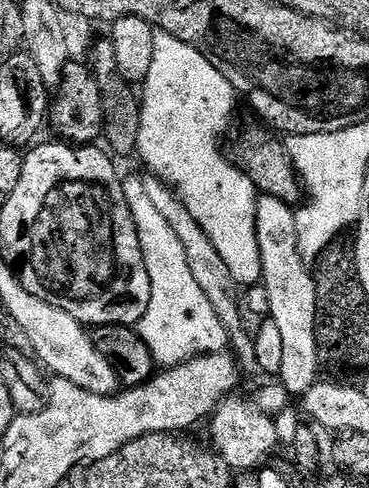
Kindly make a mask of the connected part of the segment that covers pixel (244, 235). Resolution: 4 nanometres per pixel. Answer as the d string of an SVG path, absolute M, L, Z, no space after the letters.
M155 33L154 51L152 52L152 68L148 68L148 76L146 81L140 86L140 105L142 115L140 116L140 132L138 133L138 149L137 153L142 154L142 158L146 161L146 166L150 169L149 173L158 181L170 187L177 199L182 202L184 208L191 213L192 219L207 234L208 240L211 241L212 248L216 248L216 252L220 254L220 259L227 266L228 271L234 277L235 283L242 282L257 283L262 277L260 250L257 248L257 206L259 195L254 188L254 181L247 174L242 173L233 161L225 153L218 151L218 137L225 132L230 126L230 117L234 114L234 98L236 99L236 91L230 87L228 80L224 80L224 76L220 76L220 72L216 72L216 68L212 68L212 64L208 64L208 60L196 48L192 48L188 44L184 44L179 38L173 38L171 34Z

